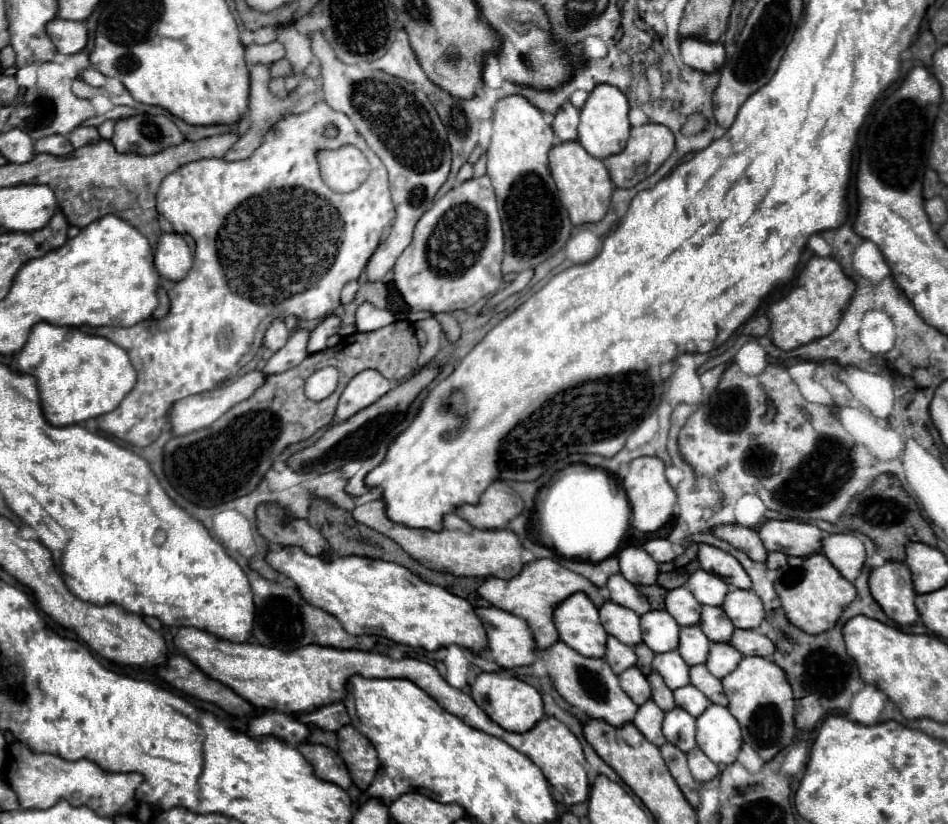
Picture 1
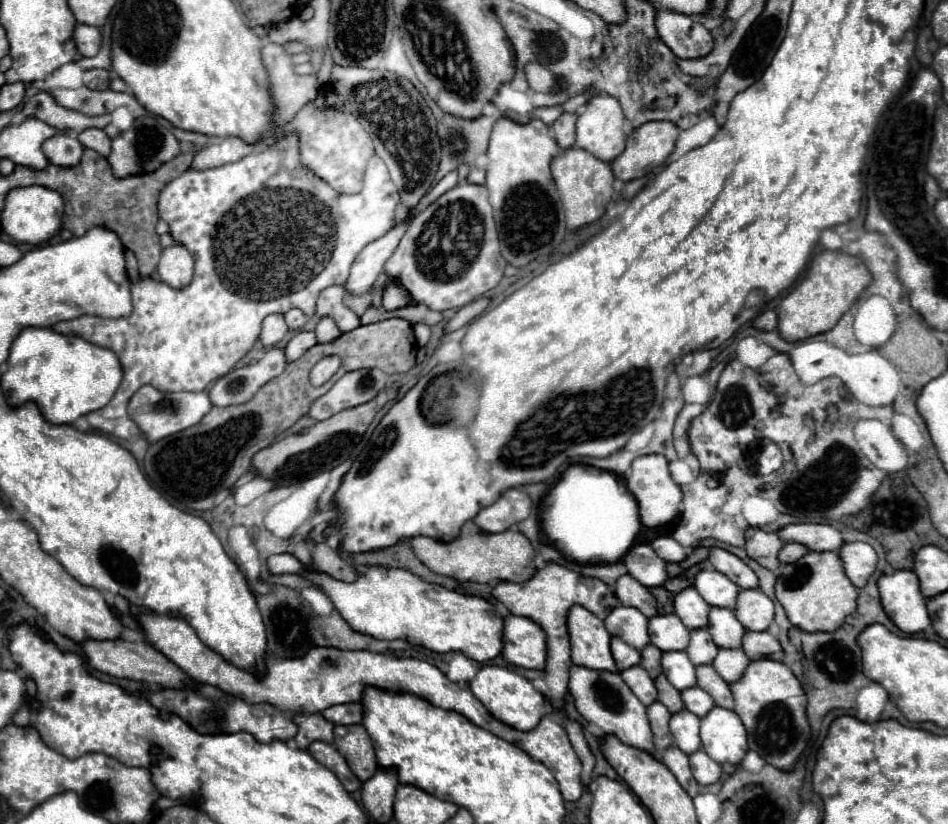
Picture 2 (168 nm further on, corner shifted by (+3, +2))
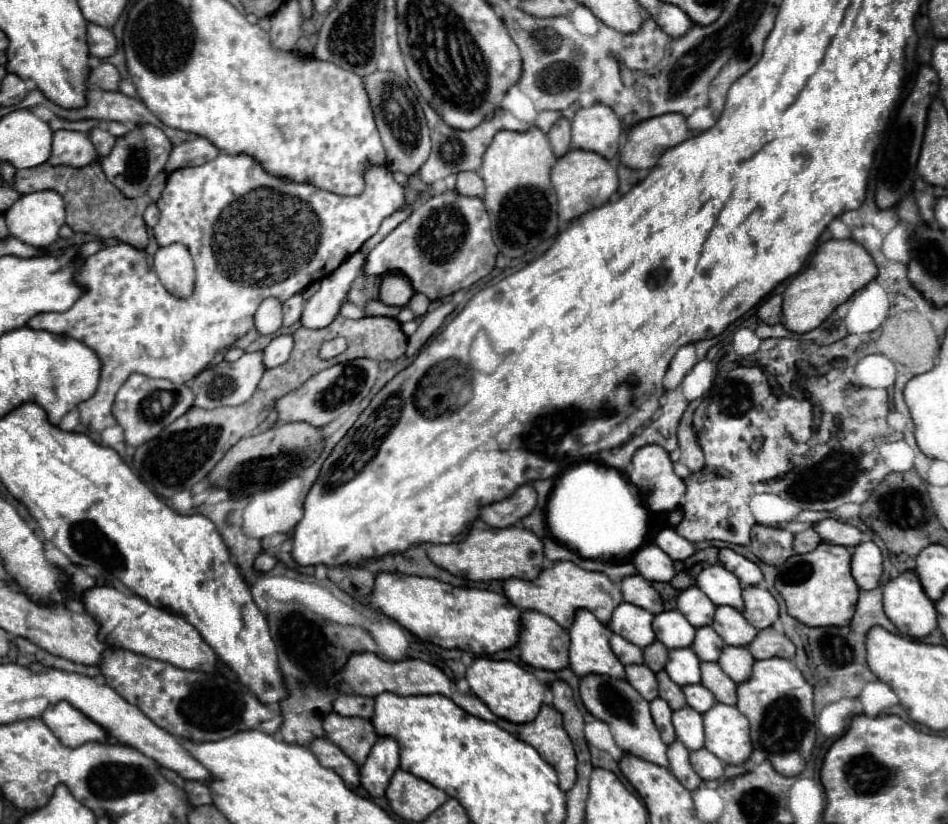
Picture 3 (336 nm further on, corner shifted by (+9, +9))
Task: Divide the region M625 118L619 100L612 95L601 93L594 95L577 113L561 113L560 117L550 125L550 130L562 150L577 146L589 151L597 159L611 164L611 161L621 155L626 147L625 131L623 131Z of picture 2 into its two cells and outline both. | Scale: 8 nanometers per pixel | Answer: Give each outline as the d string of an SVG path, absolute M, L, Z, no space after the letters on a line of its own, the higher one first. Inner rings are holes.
M606 93L594 95L577 112L575 146L585 149L597 159L602 159L605 163L611 164L611 161L621 155L626 147L625 131L623 131L625 118L618 99L615 99L612 95L606 95Z
M561 113L551 127L551 134L562 150L575 146L577 113Z

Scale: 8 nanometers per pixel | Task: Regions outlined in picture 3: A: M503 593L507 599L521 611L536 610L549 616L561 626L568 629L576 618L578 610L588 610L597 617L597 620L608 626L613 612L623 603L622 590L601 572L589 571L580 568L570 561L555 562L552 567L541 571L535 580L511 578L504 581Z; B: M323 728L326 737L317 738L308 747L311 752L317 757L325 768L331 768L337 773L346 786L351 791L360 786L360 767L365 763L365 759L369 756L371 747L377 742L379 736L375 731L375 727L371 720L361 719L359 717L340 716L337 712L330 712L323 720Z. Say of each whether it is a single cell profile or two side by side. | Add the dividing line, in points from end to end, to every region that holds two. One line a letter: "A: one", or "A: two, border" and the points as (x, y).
A: one
B: two, border (326, 736), (342, 751), (359, 767)

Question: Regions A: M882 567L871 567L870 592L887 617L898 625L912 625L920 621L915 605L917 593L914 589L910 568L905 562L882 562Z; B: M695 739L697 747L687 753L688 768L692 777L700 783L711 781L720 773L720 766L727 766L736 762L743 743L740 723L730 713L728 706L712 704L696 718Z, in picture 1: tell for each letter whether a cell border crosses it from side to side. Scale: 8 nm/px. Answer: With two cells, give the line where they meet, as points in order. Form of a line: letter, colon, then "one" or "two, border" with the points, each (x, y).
A: one
B: two, border (697, 747), (711, 760), (721, 765)

